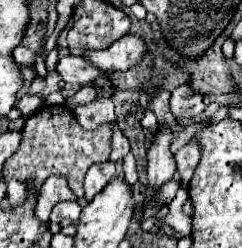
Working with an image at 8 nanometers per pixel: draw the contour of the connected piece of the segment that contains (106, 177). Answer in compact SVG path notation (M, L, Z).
M112 161L96 163L88 169L84 177L84 197L86 201L92 201L96 193L100 193L116 175L116 165Z

